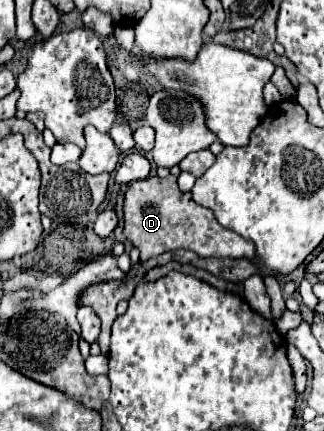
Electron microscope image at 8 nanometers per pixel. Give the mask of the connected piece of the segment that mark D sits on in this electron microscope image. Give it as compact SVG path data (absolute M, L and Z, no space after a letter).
M176 176L136 180L128 186L124 198L124 236L140 252L140 262L170 250L188 249L200 258L248 258L256 254L250 240L220 226L214 212L194 202L192 192L180 192Z

